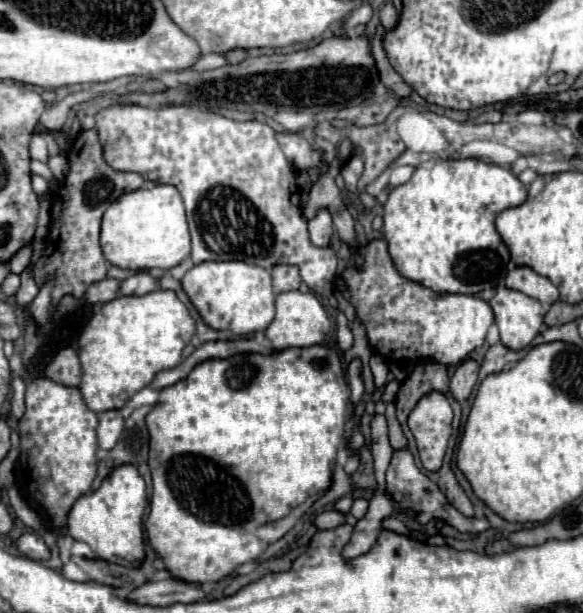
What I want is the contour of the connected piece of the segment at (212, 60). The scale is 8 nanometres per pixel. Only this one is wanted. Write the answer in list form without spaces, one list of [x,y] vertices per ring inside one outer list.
[[[205,54],[193,68],[199,72],[199,70],[215,70],[217,66],[225,66],[225,64],[229,64],[225,56],[221,56],[221,54]]]

